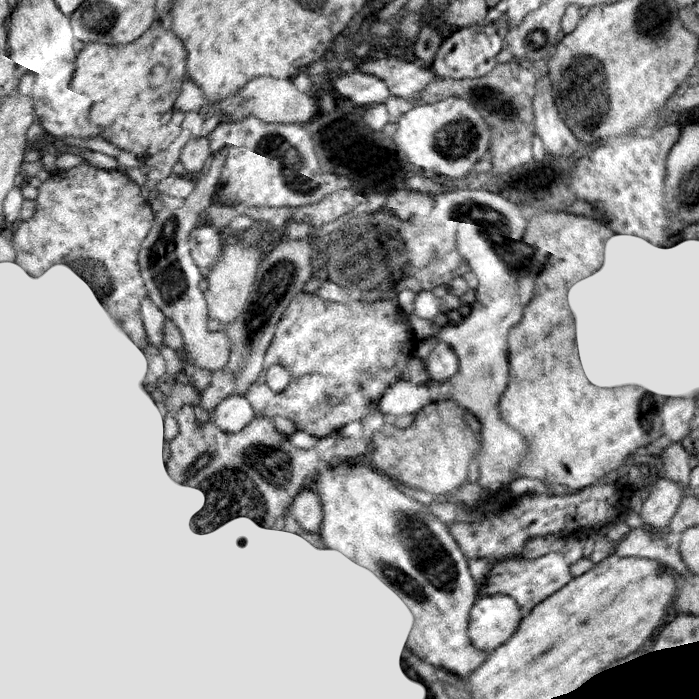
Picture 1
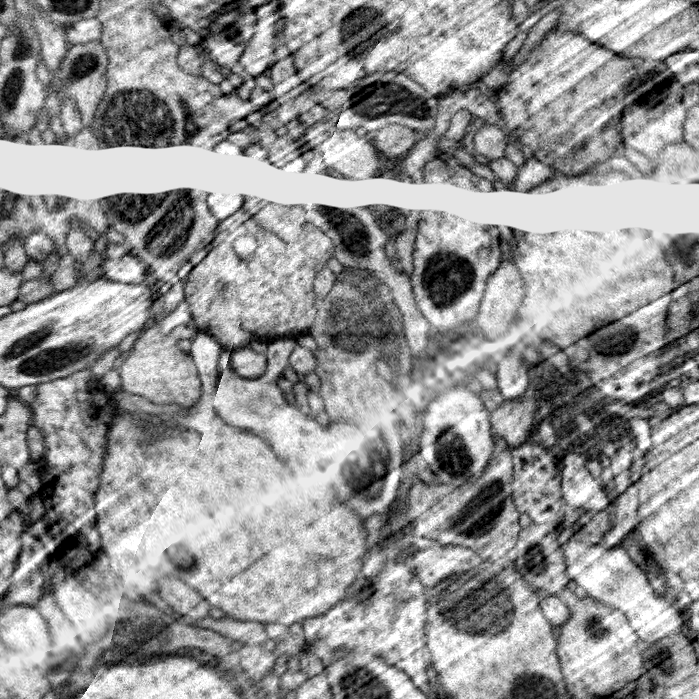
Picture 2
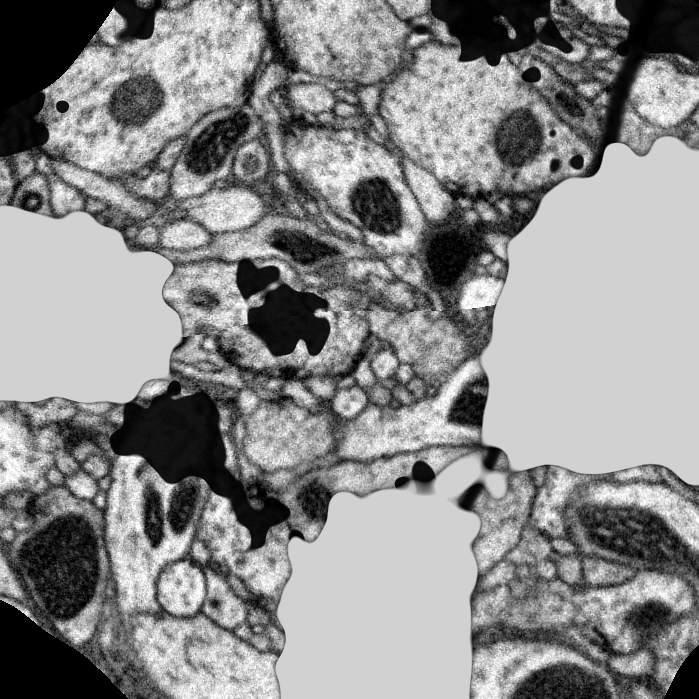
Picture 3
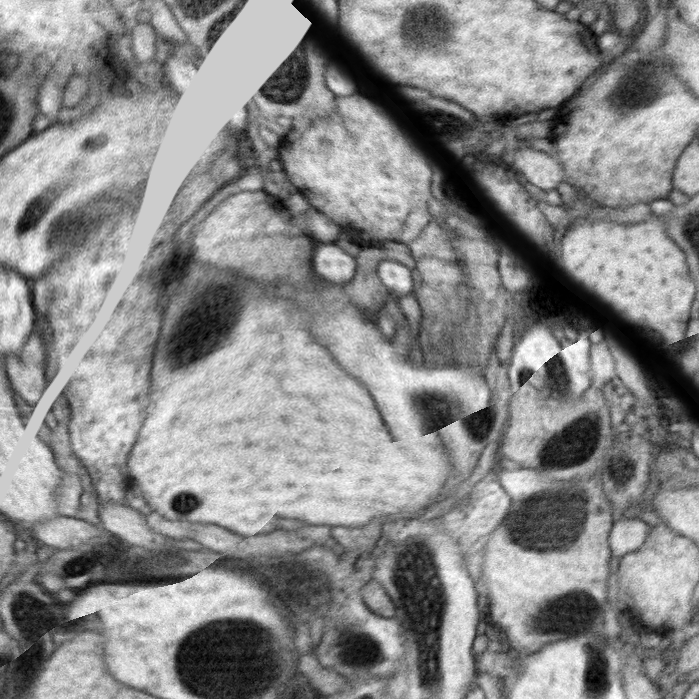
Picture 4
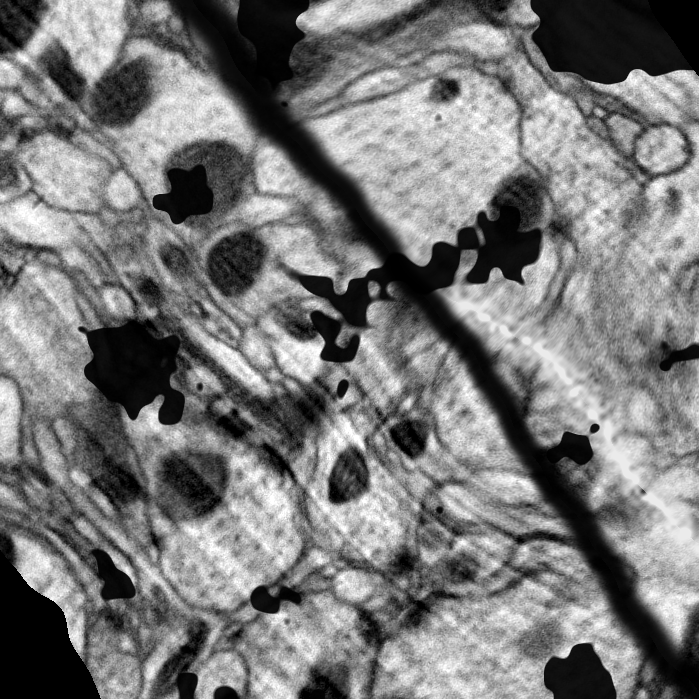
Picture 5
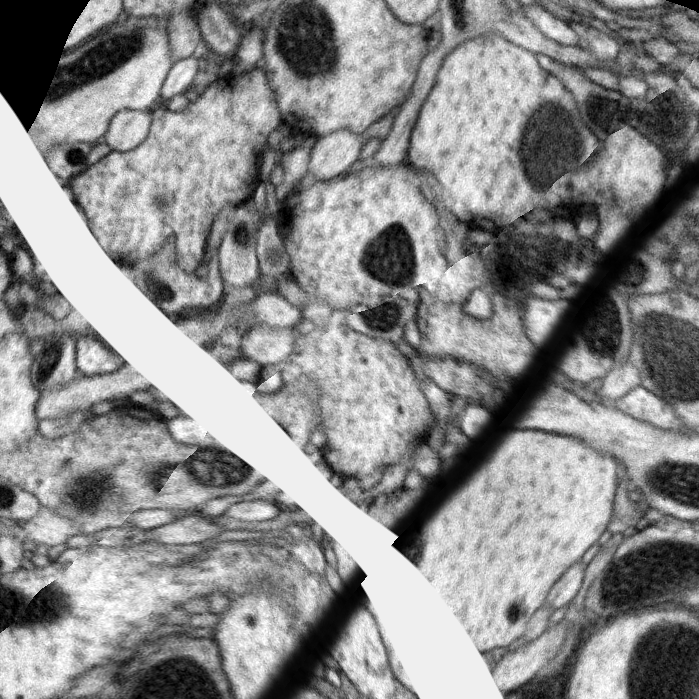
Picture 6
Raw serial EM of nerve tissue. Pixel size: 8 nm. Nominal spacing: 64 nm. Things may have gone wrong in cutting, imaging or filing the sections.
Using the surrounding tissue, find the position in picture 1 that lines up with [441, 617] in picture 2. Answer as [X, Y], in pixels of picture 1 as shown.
[602, 129]

